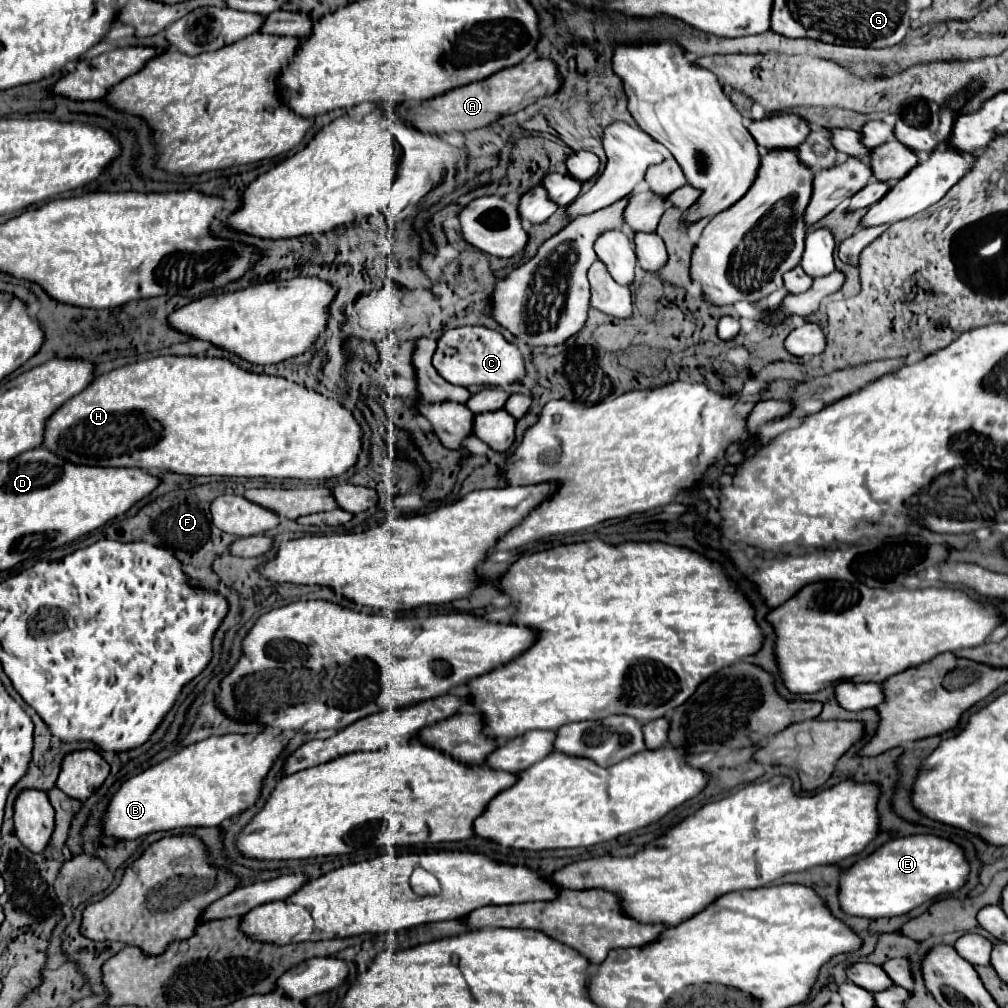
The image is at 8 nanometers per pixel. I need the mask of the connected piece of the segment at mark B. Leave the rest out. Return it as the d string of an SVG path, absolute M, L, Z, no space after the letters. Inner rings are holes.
M263 730L251 744L241 734L211 736L131 776L101 816L101 832L113 840L137 840L153 832L219 826L259 798L261 780L285 748L281 734Z

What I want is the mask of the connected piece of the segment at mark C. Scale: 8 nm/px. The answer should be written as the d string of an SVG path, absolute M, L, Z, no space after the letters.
M463 326L447 330L437 342L433 366L443 378L447 378L447 382L461 384L465 388L471 384L507 386L511 382L521 380L525 374L523 356L517 346L509 344L499 332L483 326Z

